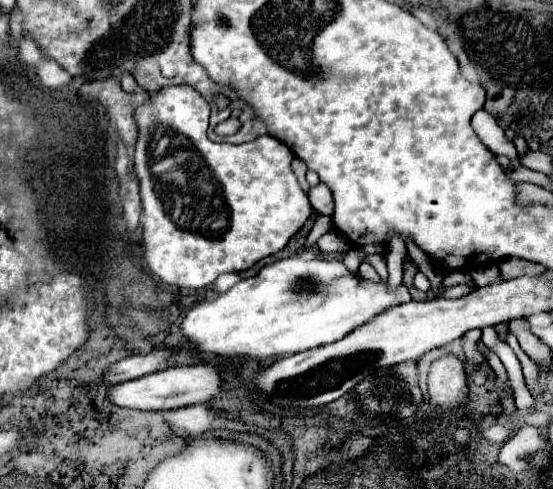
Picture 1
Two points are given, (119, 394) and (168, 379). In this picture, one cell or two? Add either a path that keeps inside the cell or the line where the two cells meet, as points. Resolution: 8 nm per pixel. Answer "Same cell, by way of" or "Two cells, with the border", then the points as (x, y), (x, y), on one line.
Same cell, by way of (146, 394)

